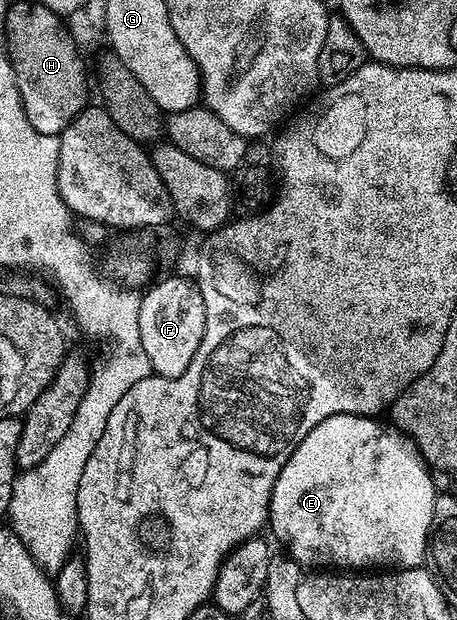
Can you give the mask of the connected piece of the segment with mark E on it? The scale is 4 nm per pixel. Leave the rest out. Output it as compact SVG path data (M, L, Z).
M345 413L334 415L330 419L318 423L318 427L314 427L314 431L310 431L310 435L306 435L306 439L302 439L302 443L298 443L298 447L292 452L290 459L286 459L286 467L282 467L282 471L274 483L274 491L270 495L266 525L269 530L272 528L273 535L285 545L283 548L286 550L287 556L301 567L307 567L307 565L312 565L308 567L335 567L340 571L372 571L377 567L391 567L396 571L419 569L425 564L428 556L434 503L438 496L432 482L432 475L433 470L421 455L419 447L391 424L383 425L376 417L359 417Z

